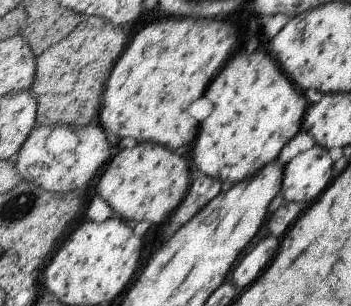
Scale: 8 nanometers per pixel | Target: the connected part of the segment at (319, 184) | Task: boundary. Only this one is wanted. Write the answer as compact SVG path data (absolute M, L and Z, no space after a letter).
M317 143L295 156L289 163L289 173L285 173L285 189L281 189L285 201L307 203L317 199L331 183L331 167L329 153Z

